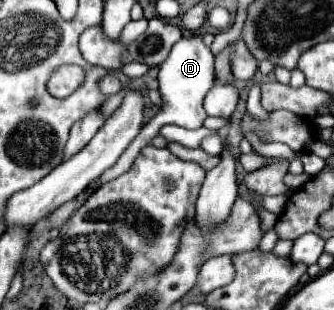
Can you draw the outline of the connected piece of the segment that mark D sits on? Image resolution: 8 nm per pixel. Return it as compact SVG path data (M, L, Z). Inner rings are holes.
M190 36L190 38L182 38L172 46L172 52L168 54L168 58L160 64L160 72L158 72L158 82L160 82L160 92L164 98L164 106L160 108L160 112L140 130L140 134L136 136L136 140L132 140L132 144L124 150L124 154L120 156L120 160L106 170L98 180L94 180L96 186L102 186L122 174L126 174L132 168L132 162L136 160L136 156L140 154L140 150L144 146L150 144L150 140L158 134L158 130L164 124L176 124L182 128L200 128L206 112L202 108L204 96L208 94L208 90L214 86L216 82L216 70L214 70L214 54L210 52L210 48L202 42L200 36Z

